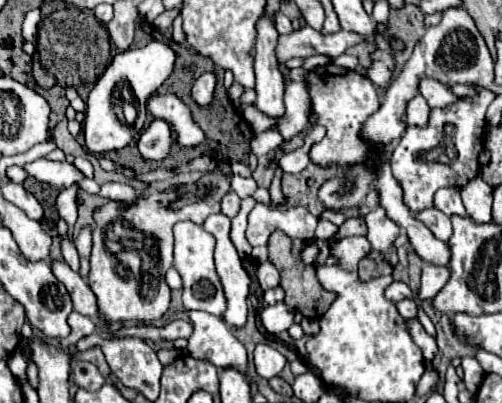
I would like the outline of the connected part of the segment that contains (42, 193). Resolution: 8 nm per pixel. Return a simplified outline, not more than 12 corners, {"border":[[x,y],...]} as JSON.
{"border":[[28,176],[24,188],[36,196],[44,208],[44,218],[58,222],[56,196],[50,184]]}

